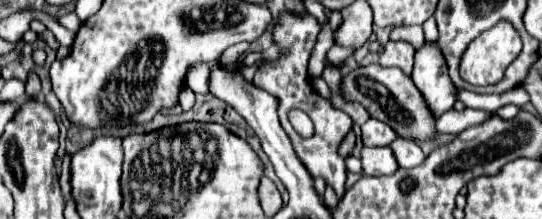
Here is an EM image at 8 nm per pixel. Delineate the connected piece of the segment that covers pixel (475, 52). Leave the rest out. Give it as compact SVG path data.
M500 20L498 24L494 24L494 28L484 30L468 45L460 61L460 76L475 86L496 84L504 76L504 70L508 68L510 60L514 60L514 56L518 56L520 50L522 50L522 42L516 28L508 20Z

